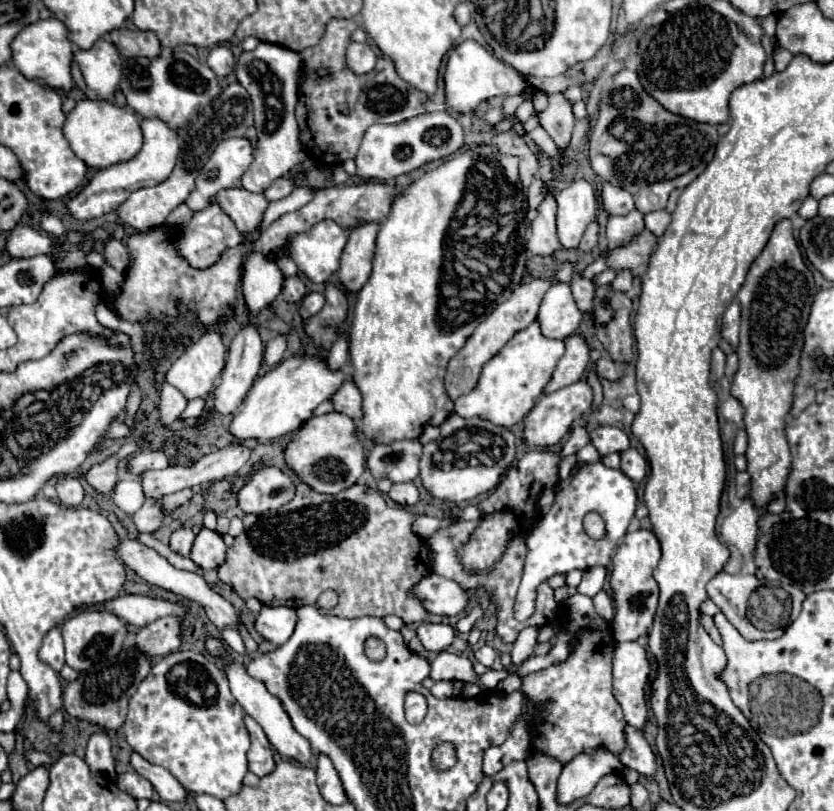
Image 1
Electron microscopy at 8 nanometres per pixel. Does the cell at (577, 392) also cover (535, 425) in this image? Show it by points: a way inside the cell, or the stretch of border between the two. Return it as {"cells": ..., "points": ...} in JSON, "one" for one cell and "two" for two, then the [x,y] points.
{"cells":"one","points":[[545,402]]}

